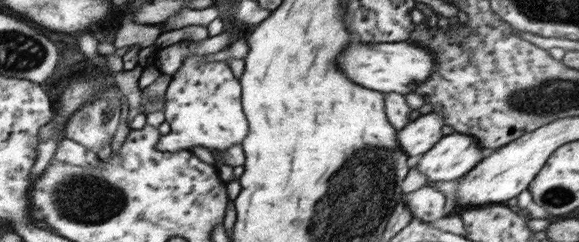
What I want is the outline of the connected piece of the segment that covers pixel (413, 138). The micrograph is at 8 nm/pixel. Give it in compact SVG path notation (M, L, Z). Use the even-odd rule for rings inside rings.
M434 111L418 116L397 130L397 141L406 155L422 155L442 137L442 117Z

